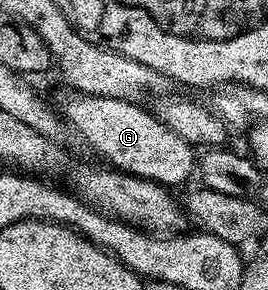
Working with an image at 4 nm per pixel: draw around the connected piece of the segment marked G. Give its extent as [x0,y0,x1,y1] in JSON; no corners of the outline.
[62,94,198,186]

